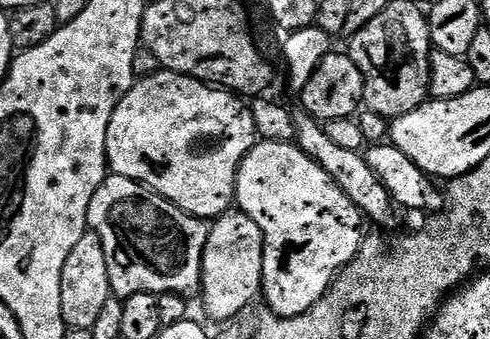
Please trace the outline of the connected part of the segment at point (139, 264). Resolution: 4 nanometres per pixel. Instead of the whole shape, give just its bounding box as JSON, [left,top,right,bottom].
[86,173,207,300]

